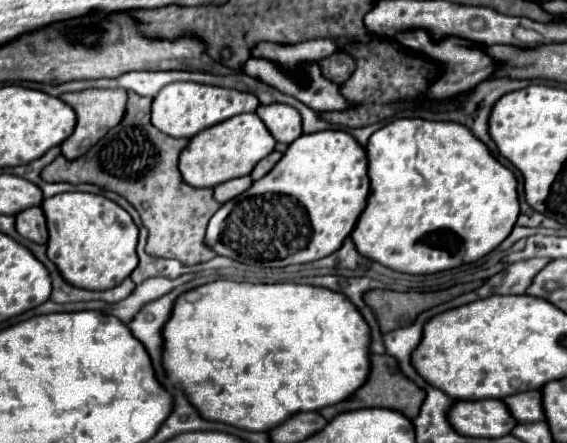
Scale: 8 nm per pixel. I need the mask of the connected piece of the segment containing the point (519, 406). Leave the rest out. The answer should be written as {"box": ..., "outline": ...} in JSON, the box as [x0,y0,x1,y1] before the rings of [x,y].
{"box":[508,392,546,422],"outline":[[[522,392],[516,396],[508,396],[508,408],[512,408],[512,416],[534,416],[534,418],[516,418],[520,422],[542,422],[546,420],[542,408],[542,392]]]}

